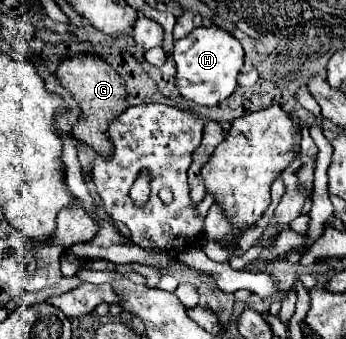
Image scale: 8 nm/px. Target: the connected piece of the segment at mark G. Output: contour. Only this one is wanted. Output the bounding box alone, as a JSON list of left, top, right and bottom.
[56,55,128,157]

